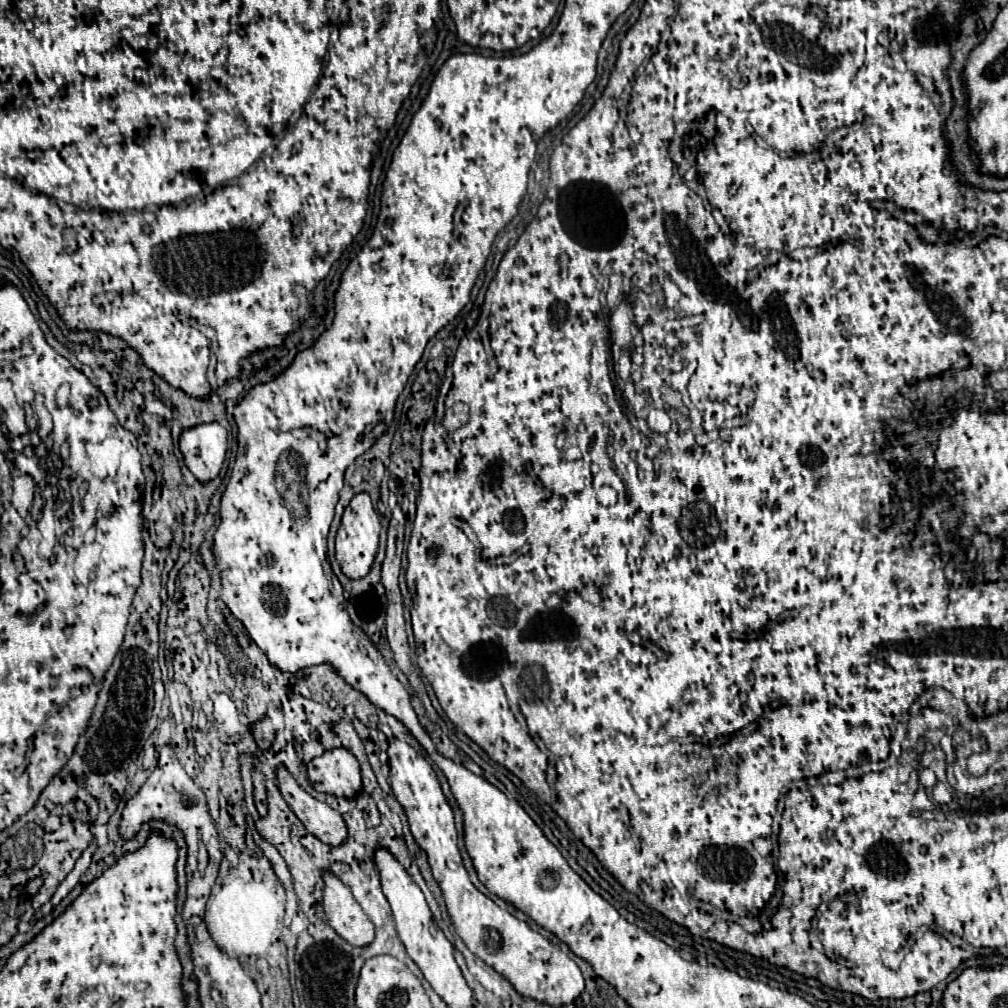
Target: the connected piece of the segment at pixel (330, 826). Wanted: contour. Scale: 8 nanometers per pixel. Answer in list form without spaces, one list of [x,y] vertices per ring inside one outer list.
[[[284,766],[276,768],[276,782],[282,798],[286,800],[290,810],[302,820],[308,832],[312,832],[316,838],[330,846],[336,846],[340,844],[340,840],[344,840],[348,832],[344,828],[342,816],[328,804],[304,792]]]

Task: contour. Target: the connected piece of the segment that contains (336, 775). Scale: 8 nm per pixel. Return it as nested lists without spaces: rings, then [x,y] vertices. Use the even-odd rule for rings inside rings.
[[[344,748],[324,752],[324,756],[314,758],[308,764],[308,782],[316,792],[334,796],[356,796],[362,788],[360,764]]]

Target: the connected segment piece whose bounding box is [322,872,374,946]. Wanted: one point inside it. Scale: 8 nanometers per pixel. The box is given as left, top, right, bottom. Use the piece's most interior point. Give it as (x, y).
(346, 917)

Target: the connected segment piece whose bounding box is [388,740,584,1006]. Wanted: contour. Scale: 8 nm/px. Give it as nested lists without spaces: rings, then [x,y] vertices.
[[[390,740],[388,766],[392,796],[404,808],[410,832],[416,844],[428,856],[432,876],[442,890],[452,924],[456,926],[458,936],[464,940],[470,952],[484,960],[488,966],[492,966],[498,974],[502,974],[524,998],[532,998],[548,1006],[564,1006],[574,1002],[584,992],[584,978],[578,964],[568,958],[556,944],[548,942],[544,936],[532,930],[526,922],[514,918],[506,910],[500,910],[470,882],[470,876],[462,864],[462,856],[456,846],[458,834],[454,826],[454,814],[442,794],[440,782],[432,766],[410,744],[400,740]]]

